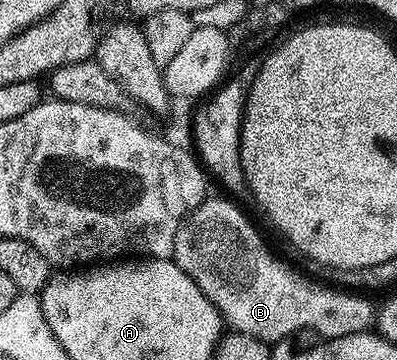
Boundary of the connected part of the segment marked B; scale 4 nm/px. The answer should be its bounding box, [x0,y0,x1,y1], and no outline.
[172,196,375,343]

